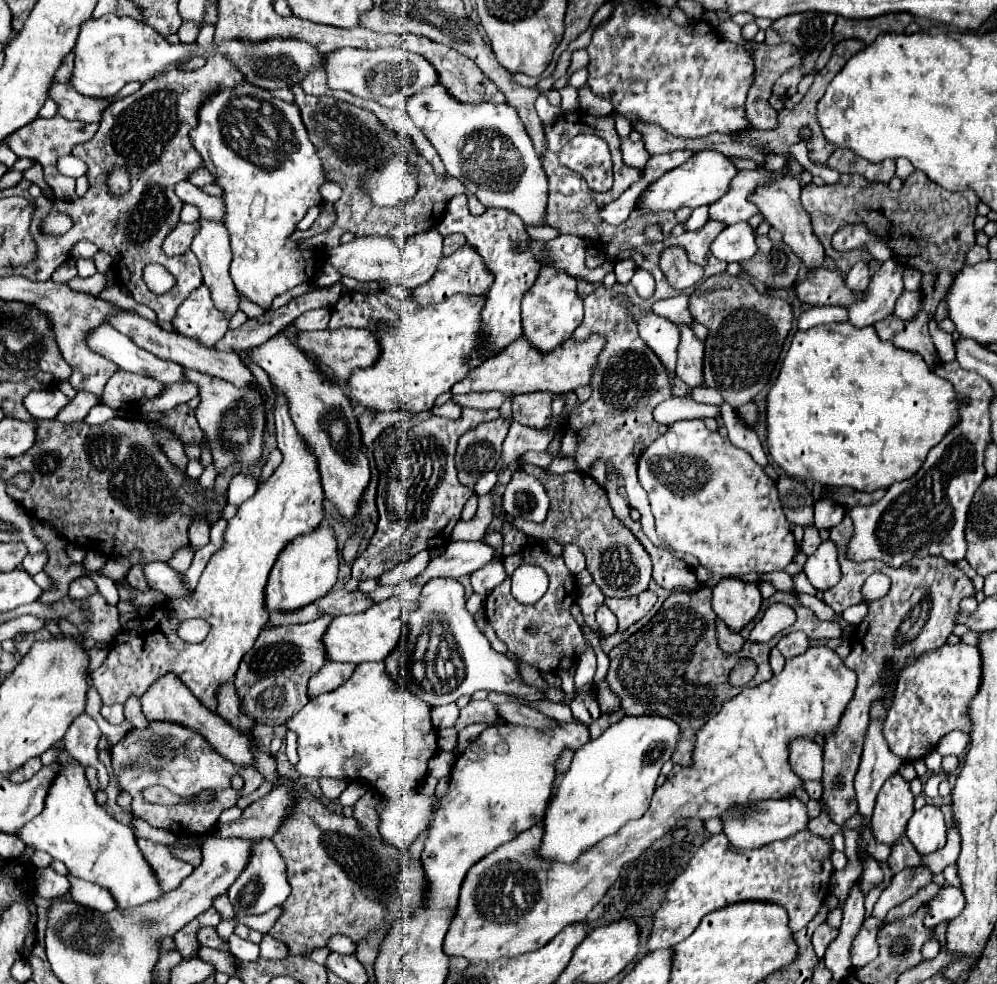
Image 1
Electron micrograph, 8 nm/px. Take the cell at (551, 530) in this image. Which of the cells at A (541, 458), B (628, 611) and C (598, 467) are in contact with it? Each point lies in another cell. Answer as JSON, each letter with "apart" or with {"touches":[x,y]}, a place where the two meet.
{"A":{"touches":[531,463]},"B":{"touches":[626,597]},"C":{"touches":[595,480]}}

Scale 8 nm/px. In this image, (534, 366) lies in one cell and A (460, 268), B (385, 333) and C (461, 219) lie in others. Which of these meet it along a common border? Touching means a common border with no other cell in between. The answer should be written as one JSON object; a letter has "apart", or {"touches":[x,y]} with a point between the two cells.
{"A":"apart","B":{"touches":[460,380]},"C":{"touches":[497,353]}}

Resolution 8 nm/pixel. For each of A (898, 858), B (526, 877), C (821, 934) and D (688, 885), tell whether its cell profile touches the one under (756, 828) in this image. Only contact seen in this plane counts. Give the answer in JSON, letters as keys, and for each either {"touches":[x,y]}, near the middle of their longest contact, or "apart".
{"A":"apart","B":{"touches":[770,798]},"C":"apart","D":{"touches":[763,845]}}

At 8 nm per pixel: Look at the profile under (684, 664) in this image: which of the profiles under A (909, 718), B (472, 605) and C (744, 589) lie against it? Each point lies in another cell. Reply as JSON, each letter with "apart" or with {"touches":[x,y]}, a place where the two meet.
{"A":"apart","B":"apart","C":{"touches":[711,604]}}

